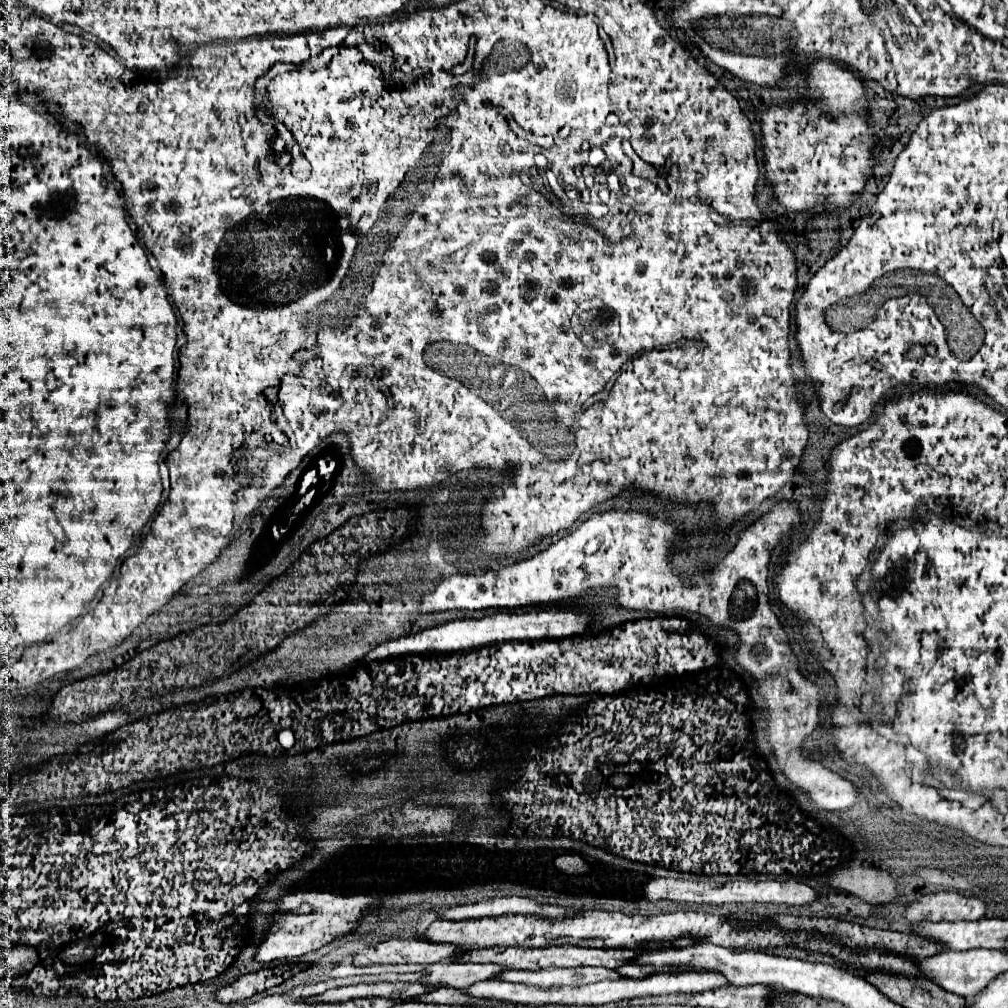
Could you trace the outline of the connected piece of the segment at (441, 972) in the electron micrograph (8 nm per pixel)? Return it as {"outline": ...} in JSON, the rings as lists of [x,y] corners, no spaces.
{"outline":[[[447,962],[447,964],[433,964],[431,974],[425,978],[425,982],[433,988],[447,986],[447,988],[459,988],[465,990],[475,982],[489,980],[505,972],[499,964],[471,964],[471,962]]]}

